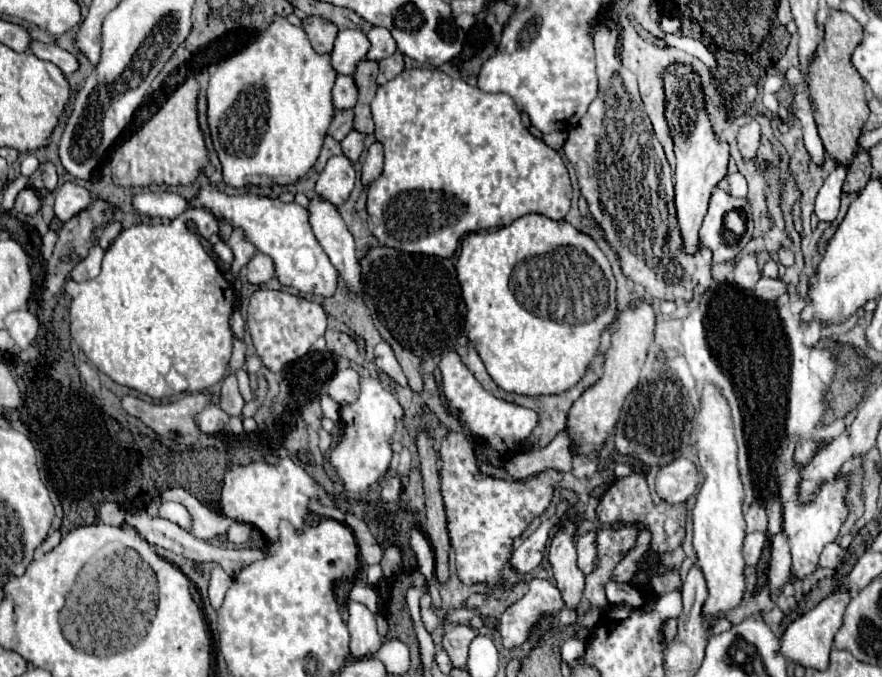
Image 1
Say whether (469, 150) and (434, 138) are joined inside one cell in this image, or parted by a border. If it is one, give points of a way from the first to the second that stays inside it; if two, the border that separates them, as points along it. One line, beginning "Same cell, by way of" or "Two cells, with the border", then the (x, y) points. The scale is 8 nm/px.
Same cell, by way of (453, 145)

